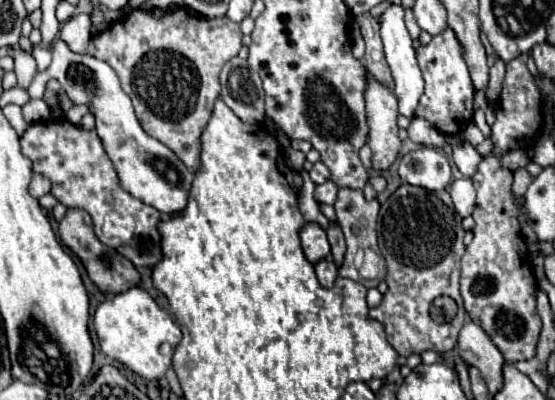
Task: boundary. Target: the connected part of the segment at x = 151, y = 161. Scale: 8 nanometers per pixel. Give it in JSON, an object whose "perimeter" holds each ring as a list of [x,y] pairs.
{"perimeter":[[[56,39],[52,45],[52,65],[44,73],[36,75],[36,79],[28,87],[28,95],[42,97],[40,93],[44,89],[44,81],[48,79],[58,79],[66,95],[72,99],[72,103],[84,103],[94,113],[98,137],[102,139],[106,153],[118,171],[122,187],[130,195],[134,195],[146,205],[152,205],[154,209],[168,217],[180,215],[186,209],[194,173],[190,173],[186,165],[158,139],[146,135],[146,131],[140,127],[134,115],[130,97],[122,91],[118,75],[108,63],[88,53],[78,55],[70,51],[70,47],[62,39]]]}

